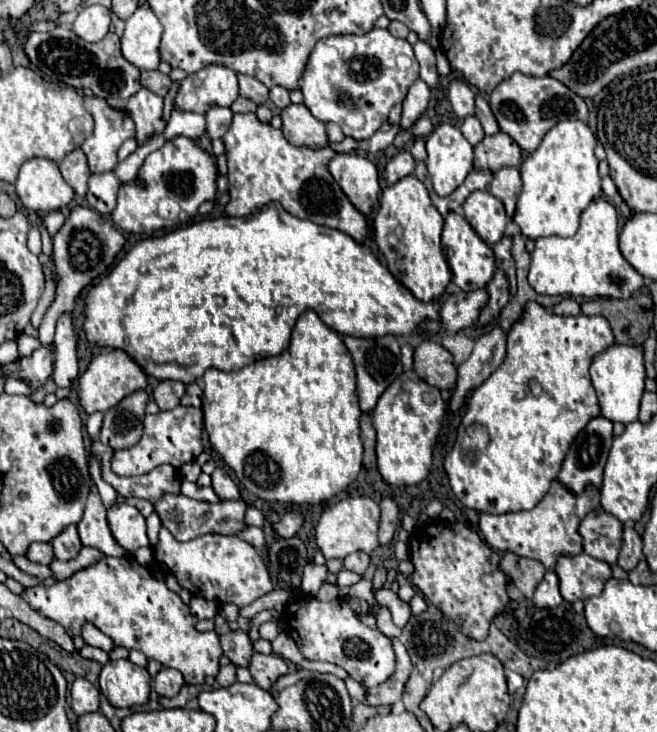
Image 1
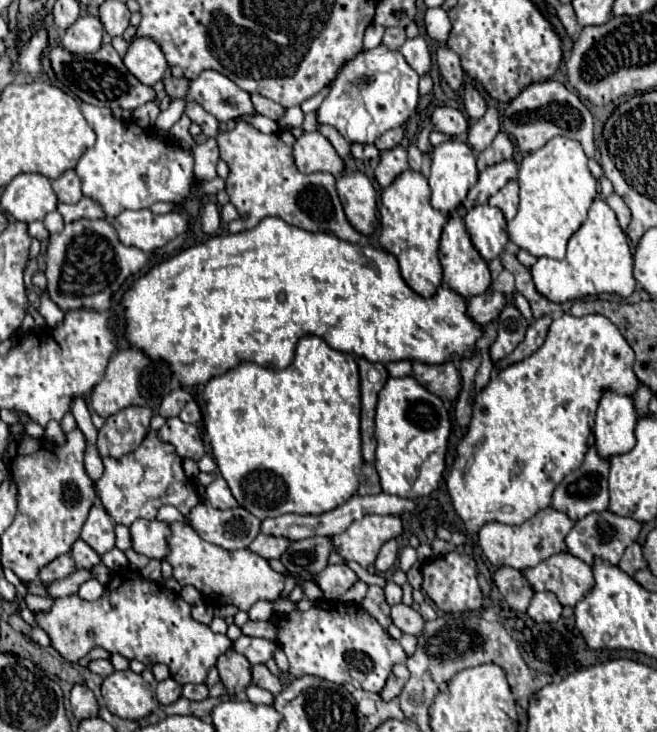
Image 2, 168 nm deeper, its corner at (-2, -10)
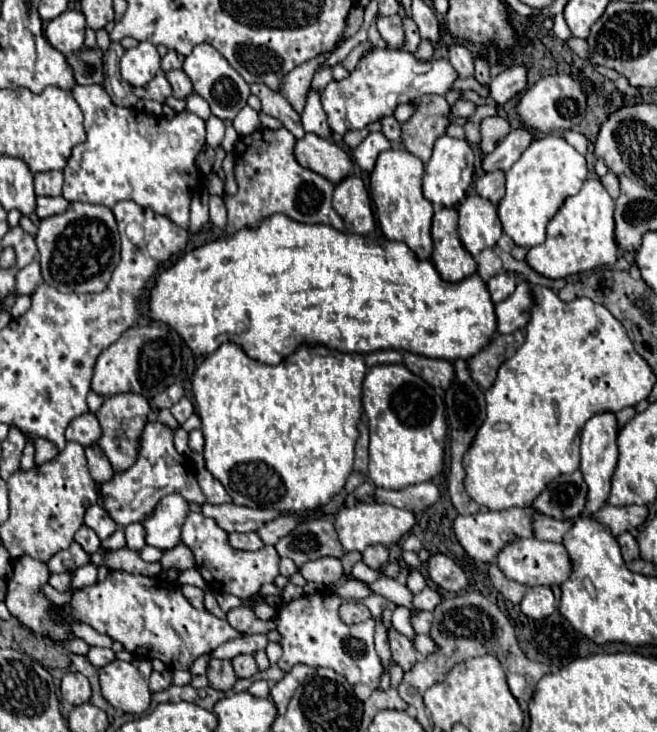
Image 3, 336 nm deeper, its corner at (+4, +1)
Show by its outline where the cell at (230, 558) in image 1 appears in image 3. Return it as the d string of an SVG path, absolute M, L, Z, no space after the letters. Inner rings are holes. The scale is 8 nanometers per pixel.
M188 514L184 528L182 528L182 544L188 546L194 552L196 566L206 580L208 586L216 588L214 592L228 592L240 598L248 598L260 590L262 584L274 582L278 576L278 562L280 556L274 550L274 546L264 546L256 552L244 552L244 550L234 550L228 544L228 534L214 524L208 516L202 514Z

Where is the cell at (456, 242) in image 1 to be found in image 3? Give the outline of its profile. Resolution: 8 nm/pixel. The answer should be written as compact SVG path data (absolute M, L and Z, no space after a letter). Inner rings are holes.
M440 208L432 218L432 264L446 282L458 282L476 272L474 258L464 250L458 236L458 212Z

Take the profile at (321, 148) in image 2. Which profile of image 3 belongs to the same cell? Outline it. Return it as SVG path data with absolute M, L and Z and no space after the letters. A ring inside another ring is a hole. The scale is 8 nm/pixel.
M306 134L302 140L296 142L294 156L298 164L310 168L312 172L318 172L332 184L338 184L338 180L344 180L352 174L352 162L348 154L332 140L314 134Z

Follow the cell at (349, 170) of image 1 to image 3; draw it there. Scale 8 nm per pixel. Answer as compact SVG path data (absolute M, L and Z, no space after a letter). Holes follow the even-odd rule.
M348 176L340 184L336 184L332 204L334 204L334 210L342 216L346 230L350 234L366 236L374 232L376 222L372 214L372 202L360 178Z

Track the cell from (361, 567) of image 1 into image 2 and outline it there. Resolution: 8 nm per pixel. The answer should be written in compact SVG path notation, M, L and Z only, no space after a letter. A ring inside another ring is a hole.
M328 565L316 577L316 583L324 591L326 601L340 599L356 581L358 581L358 575L348 565Z

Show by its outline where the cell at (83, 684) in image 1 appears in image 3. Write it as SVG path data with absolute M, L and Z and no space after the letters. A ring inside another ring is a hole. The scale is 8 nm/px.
M66 672L62 676L62 698L74 706L90 702L90 682L80 672Z

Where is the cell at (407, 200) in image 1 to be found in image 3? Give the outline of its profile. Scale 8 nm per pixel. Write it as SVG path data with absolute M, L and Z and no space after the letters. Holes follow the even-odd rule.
M390 148L380 152L376 166L370 174L370 196L376 204L378 222L388 240L400 240L422 260L428 260L432 254L432 202L422 194L422 174L424 164L406 150Z

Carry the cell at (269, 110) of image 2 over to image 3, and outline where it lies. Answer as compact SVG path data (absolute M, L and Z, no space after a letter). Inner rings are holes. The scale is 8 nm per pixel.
M250 84L250 90L252 90L254 96L260 98L264 114L280 120L298 140L306 134L304 128L302 128L302 122L300 122L300 114L292 110L288 100L280 92L266 88L266 84Z

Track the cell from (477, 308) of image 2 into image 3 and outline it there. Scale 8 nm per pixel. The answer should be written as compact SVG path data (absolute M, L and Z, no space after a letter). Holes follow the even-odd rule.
M502 272L502 274L496 274L488 280L488 290L492 294L494 304L508 298L514 292L514 288L516 288L516 274L514 272Z

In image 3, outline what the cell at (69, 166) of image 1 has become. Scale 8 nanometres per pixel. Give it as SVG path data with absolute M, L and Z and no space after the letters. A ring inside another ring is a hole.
M60 170L34 174L34 192L36 196L60 196L64 176Z

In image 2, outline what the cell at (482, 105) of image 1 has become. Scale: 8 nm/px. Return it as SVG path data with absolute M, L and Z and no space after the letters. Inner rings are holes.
M464 83L464 91L462 91L462 99L464 99L464 111L472 121L480 121L486 113L486 101L482 97L482 93L478 89L474 89L474 85Z

